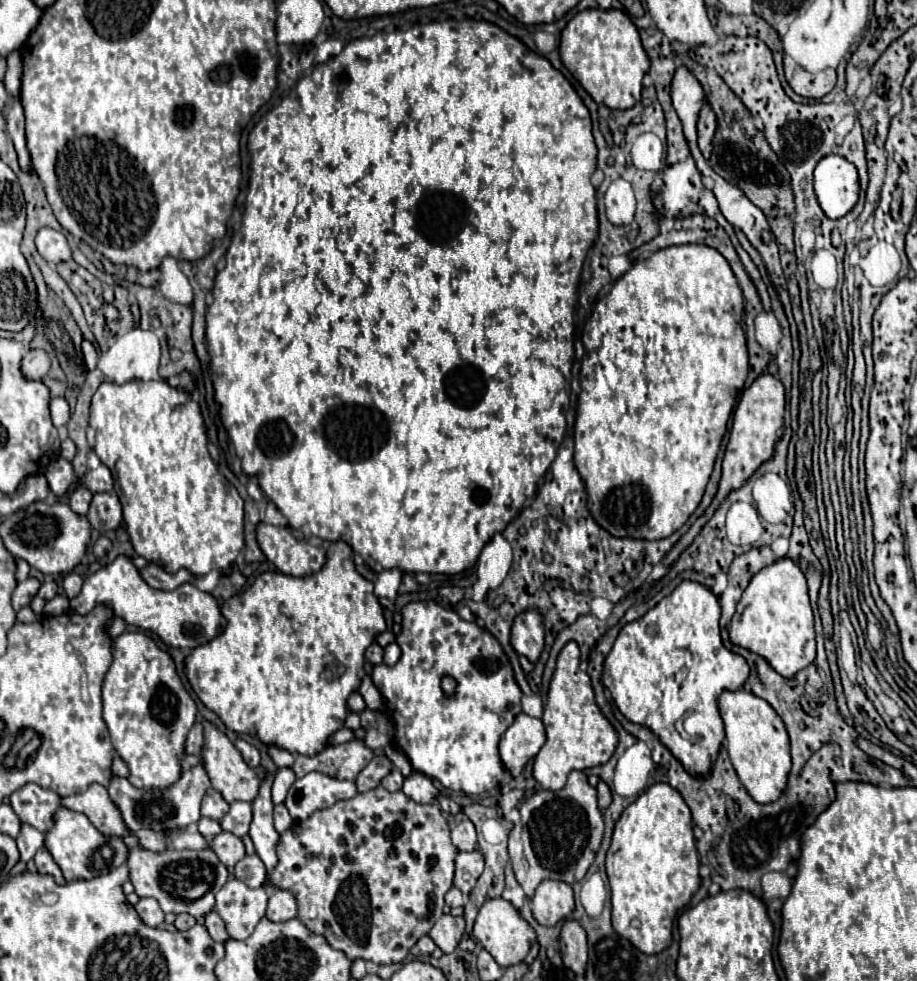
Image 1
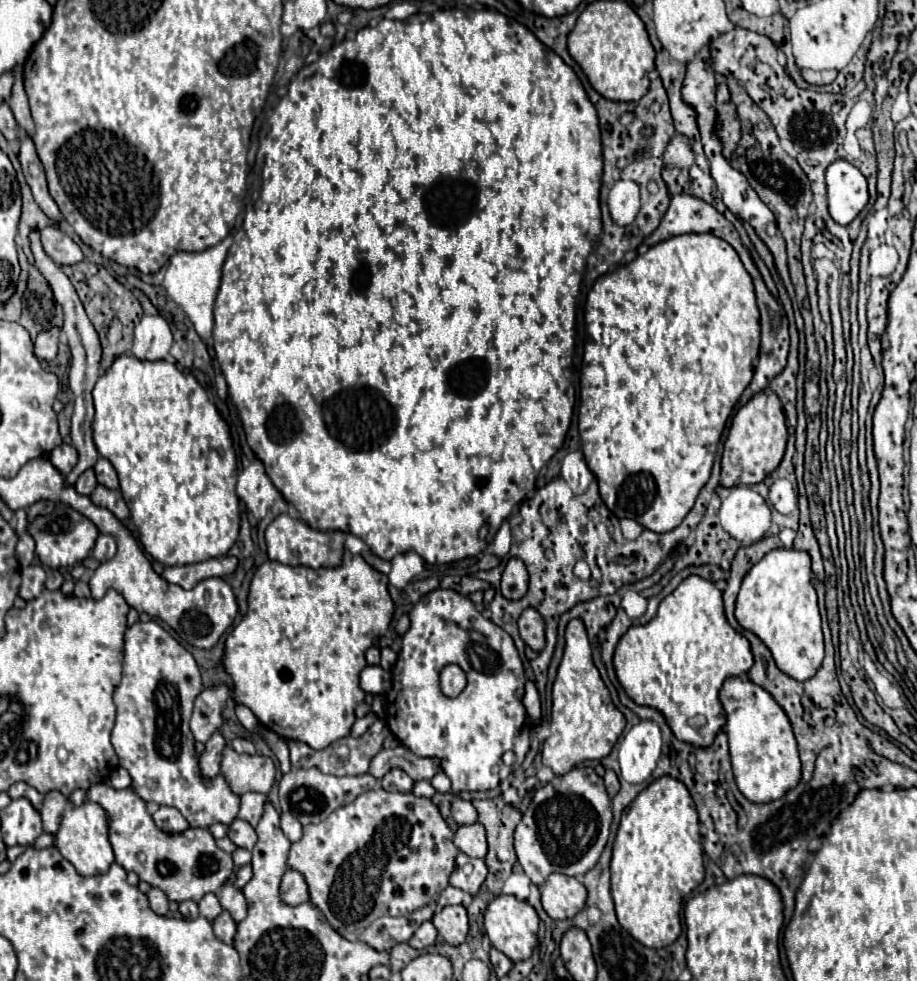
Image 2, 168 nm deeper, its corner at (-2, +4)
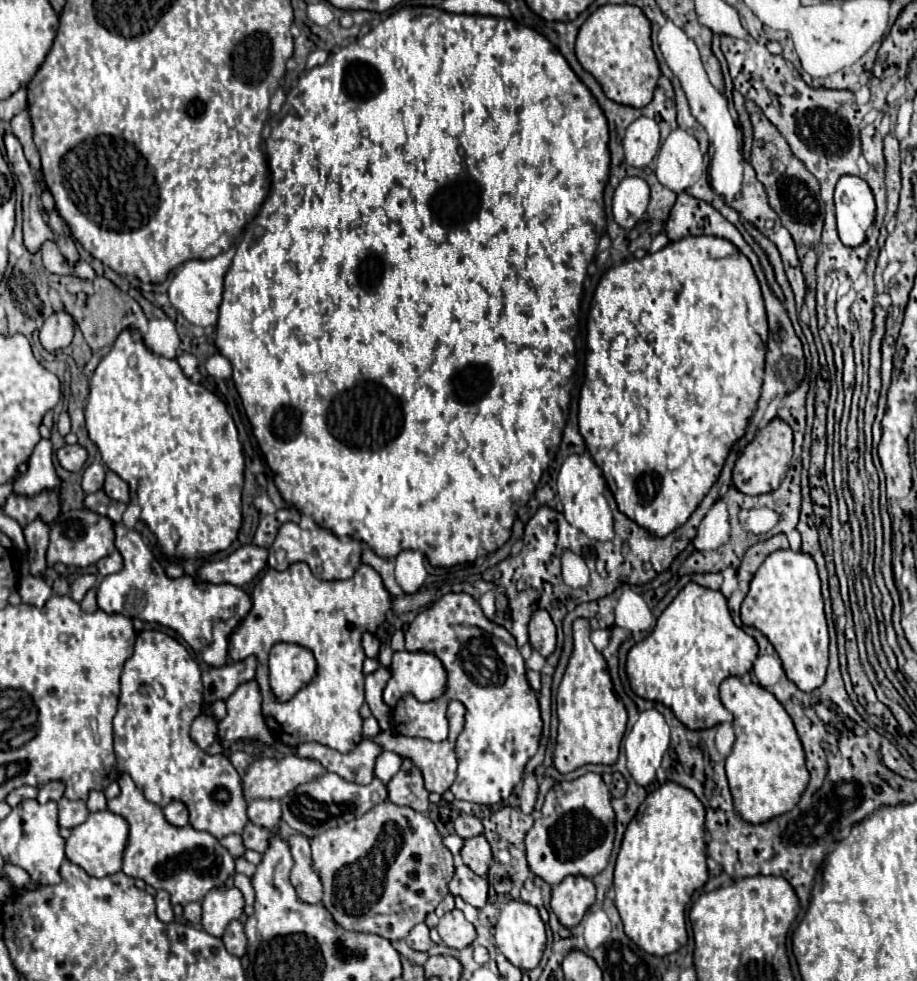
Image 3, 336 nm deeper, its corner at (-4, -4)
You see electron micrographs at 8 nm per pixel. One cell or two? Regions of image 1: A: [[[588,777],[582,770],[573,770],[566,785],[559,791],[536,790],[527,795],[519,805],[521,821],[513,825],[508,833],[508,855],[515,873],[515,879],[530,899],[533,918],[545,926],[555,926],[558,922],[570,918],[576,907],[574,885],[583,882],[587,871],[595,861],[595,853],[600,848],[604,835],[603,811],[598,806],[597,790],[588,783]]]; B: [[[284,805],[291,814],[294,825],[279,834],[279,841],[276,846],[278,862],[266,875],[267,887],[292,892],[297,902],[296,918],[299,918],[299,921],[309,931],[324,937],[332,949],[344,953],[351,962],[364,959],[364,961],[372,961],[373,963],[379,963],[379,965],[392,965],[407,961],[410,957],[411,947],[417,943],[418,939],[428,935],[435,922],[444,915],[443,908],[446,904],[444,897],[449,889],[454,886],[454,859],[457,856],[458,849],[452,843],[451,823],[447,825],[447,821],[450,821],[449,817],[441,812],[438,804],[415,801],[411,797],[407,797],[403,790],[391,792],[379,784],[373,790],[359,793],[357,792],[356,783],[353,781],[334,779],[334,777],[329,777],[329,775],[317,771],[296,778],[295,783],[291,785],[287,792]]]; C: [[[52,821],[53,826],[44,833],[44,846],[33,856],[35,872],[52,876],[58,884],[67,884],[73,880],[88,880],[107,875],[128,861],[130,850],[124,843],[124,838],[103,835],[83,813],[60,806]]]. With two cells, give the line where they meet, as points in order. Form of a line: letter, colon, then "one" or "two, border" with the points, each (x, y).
A: two, border (573, 885), (562, 880), (546, 879), (534, 889), (530, 899)
B: two, border (358, 792), (350, 798), (337, 800), (326, 808), (314, 810), (303, 820), (294, 822)
C: two, border (44, 845), (44, 848), (67, 881)

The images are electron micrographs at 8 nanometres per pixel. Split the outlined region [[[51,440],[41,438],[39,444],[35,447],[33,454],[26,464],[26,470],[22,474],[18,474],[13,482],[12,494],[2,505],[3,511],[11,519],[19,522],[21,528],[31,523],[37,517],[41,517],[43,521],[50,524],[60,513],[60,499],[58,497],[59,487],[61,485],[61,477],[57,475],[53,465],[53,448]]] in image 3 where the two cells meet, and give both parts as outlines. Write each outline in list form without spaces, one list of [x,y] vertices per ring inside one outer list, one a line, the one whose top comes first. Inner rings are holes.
[[[41,438],[26,464],[26,470],[18,474],[13,482],[12,494],[35,497],[43,491],[59,492],[61,477],[53,465],[51,440]]]
[[[43,491],[35,497],[22,497],[11,494],[2,505],[3,511],[11,519],[19,522],[21,528],[31,523],[37,517],[50,524],[60,513],[58,492]]]

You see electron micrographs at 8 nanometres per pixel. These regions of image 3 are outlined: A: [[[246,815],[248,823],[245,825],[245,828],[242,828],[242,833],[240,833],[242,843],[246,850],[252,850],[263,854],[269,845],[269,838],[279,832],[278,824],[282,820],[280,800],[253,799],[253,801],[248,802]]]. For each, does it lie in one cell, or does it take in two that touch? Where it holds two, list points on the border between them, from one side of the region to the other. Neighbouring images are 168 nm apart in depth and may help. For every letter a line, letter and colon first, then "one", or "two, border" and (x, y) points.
A: two, border (248, 822), (250, 821), (264, 828), (277, 828)

